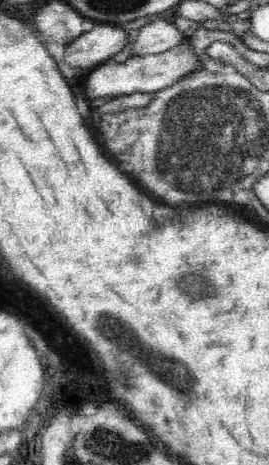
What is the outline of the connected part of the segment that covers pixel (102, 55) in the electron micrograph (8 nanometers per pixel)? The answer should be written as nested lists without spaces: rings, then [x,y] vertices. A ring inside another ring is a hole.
[[[95,24],[91,32],[84,32],[77,36],[72,43],[65,45],[63,62],[73,68],[91,70],[91,66],[98,67],[110,62],[113,57],[125,48],[128,31],[122,27]]]

